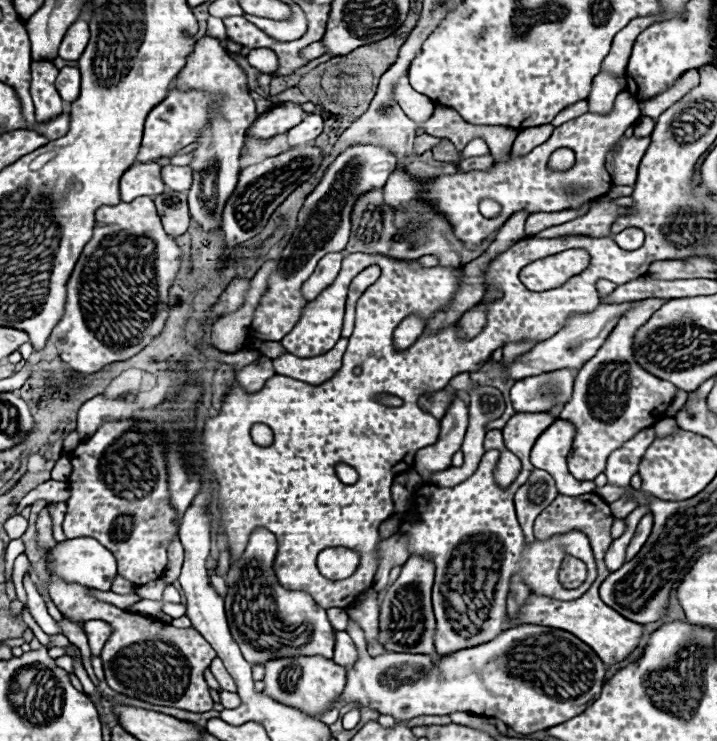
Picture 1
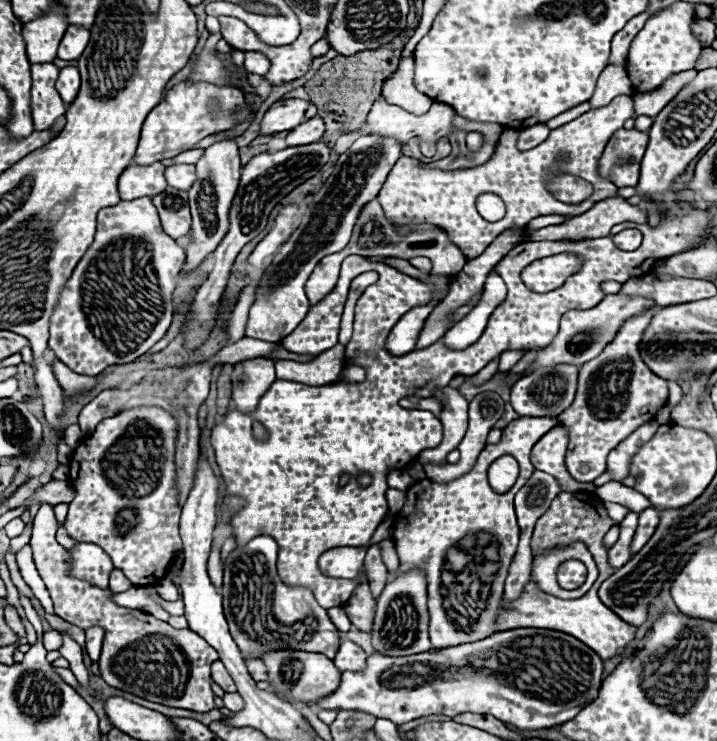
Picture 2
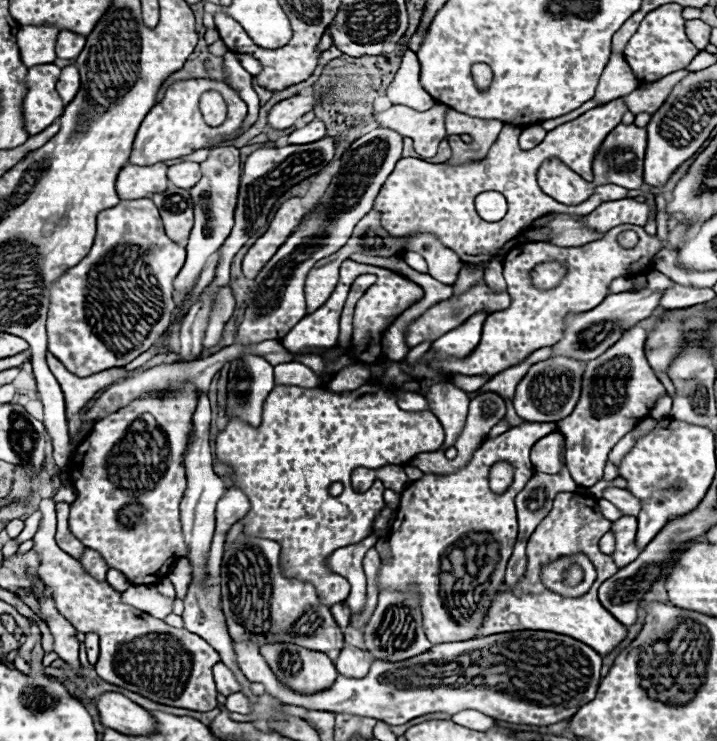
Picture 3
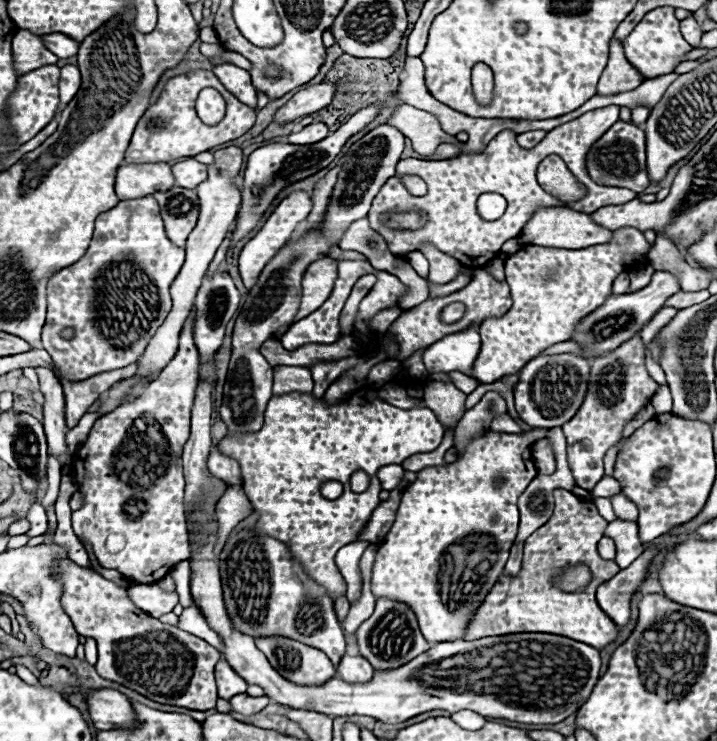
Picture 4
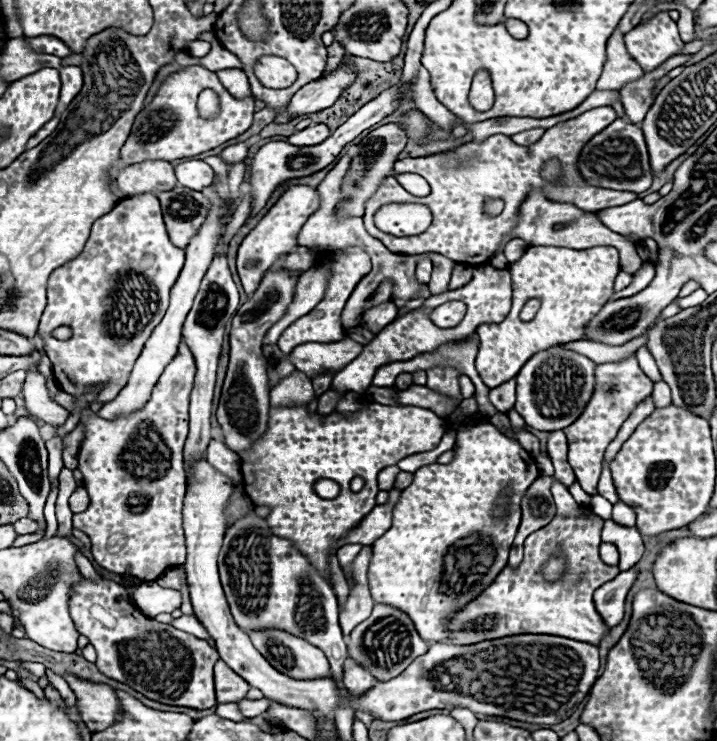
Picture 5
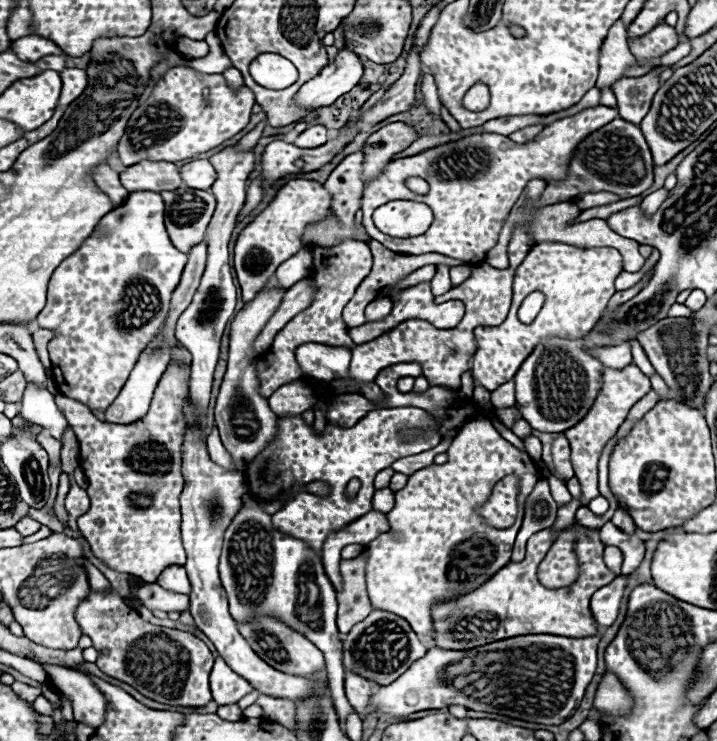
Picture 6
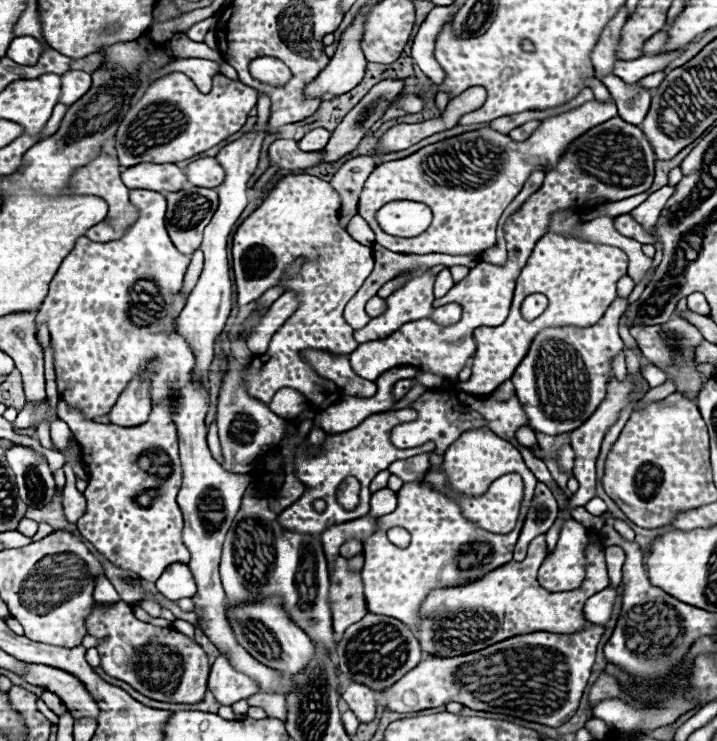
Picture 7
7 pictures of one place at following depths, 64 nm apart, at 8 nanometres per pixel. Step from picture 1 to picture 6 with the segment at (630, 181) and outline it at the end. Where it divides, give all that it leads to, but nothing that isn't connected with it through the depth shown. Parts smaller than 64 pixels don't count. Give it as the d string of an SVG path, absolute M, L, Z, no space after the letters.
M616 118L580 142L572 156L568 178L564 182L548 184L540 202L542 204L568 202L576 194L600 190L614 192L622 198L632 198L652 186L652 168L654 168L652 156L640 128L636 124L624 122L622 118Z

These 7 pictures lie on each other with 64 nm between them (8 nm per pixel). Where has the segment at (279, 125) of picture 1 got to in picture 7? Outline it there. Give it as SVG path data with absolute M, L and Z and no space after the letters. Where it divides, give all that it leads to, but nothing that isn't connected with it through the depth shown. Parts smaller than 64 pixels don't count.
M356 14L354 22L344 30L336 54L330 58L328 66L312 80L304 94L310 98L332 100L340 94L346 94L354 86L360 84L366 70L366 58L360 50L360 38L364 28L364 14Z

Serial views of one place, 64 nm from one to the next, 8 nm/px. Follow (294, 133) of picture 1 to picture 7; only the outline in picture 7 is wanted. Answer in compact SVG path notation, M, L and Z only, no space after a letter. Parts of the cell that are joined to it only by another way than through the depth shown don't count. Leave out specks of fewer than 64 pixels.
M314 128L302 140L298 140L298 148L304 152L318 152L326 148L328 140L330 140L330 132L326 128Z

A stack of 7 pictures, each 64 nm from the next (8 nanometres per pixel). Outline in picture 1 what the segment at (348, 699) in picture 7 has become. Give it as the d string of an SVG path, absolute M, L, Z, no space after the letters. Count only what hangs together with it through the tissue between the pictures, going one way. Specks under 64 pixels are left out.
M338 630L336 632L336 646L334 646L334 658L332 660L336 664L340 664L340 666L350 668L356 662L356 658L358 658L358 652L356 652L356 646L354 646L352 638L346 632Z

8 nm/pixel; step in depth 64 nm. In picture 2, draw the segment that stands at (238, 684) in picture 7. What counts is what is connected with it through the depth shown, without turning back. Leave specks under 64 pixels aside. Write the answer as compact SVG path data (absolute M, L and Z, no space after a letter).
M220 660L212 662L212 680L224 690L224 692L236 692L236 686L234 686L234 680L230 678L230 674L226 672L224 664Z

